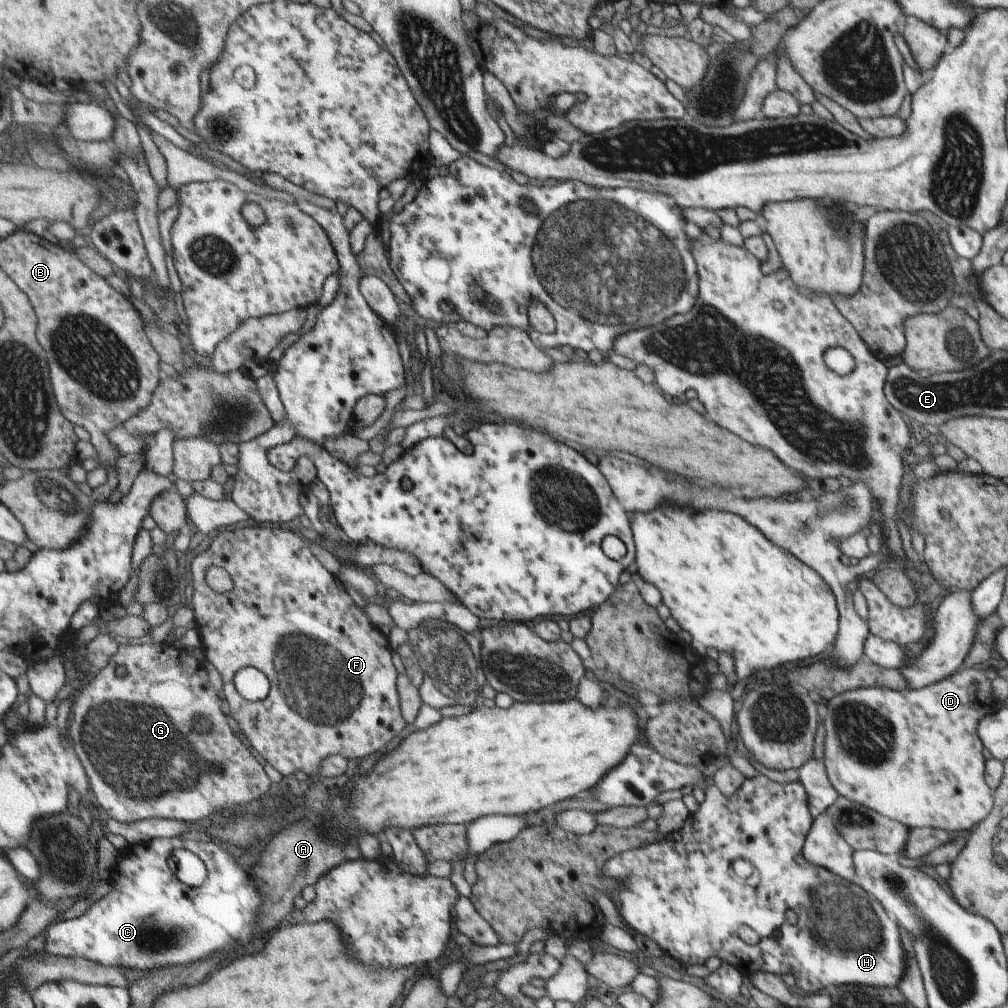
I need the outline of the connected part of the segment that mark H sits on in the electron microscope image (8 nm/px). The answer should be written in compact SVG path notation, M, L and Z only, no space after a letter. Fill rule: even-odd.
M757 775L753 779L746 779L737 793L731 797L722 794L720 788L712 785L705 790L704 801L699 804L698 810L688 815L683 827L678 832L667 834L660 842L652 842L645 847L614 855L614 858L609 858L605 862L602 872L610 878L619 880L619 886L613 890L611 899L628 928L636 933L636 936L648 936L650 940L654 940L665 954L676 959L681 965L704 964L708 958L716 957L738 967L738 970L741 970L742 974L746 974L747 977L759 970L781 976L791 974L788 970L792 970L794 972L792 976L795 978L798 988L811 993L848 984L873 987L896 987L900 985L906 972L908 972L910 954L904 948L904 940L902 940L897 921L890 916L873 894L865 891L860 885L843 879L824 867L807 862L804 846L813 821L808 808L807 794L802 783L782 784L772 781L764 775ZM740 926L750 926L758 934L760 939L756 945L748 945L740 939L738 936Z

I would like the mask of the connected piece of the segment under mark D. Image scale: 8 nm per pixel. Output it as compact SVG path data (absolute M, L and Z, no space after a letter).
M974 667L960 669L921 689L897 691L888 687L862 687L840 693L824 706L823 761L828 778L839 795L862 803L909 828L970 831L993 810L992 792L983 777L984 746L978 734L978 724L992 706L994 698L990 679Z

